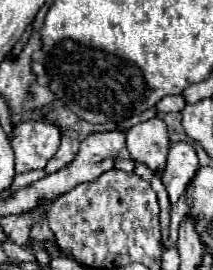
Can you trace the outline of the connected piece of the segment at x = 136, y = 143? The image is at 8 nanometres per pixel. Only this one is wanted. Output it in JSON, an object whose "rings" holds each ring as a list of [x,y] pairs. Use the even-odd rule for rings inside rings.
{"rings":[[[161,118],[139,122],[127,130],[127,150],[135,162],[149,166],[161,176],[169,152],[169,132]]]}

